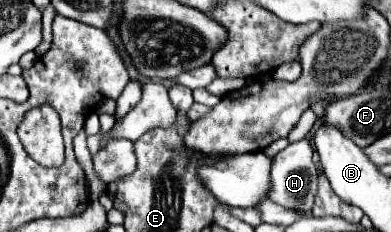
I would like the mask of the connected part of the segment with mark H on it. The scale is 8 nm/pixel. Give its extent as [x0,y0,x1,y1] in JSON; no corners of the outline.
[270,139,318,215]

